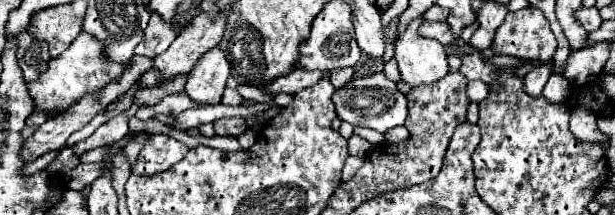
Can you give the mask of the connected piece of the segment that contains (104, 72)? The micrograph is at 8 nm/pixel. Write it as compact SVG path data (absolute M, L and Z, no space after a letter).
M82 31L66 51L50 59L48 69L40 73L40 79L26 83L26 87L28 87L28 93L32 93L36 111L60 115L70 105L78 103L82 97L100 91L104 85L112 81L118 81L122 77L122 71L124 71L124 63L112 63L108 55L104 55L104 43L100 43L100 39L96 39L94 35L88 35L86 31Z

